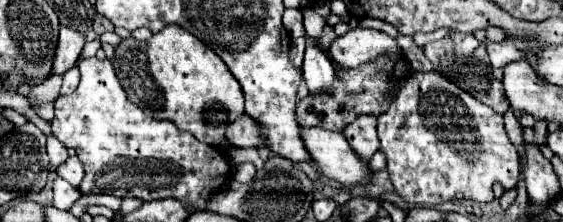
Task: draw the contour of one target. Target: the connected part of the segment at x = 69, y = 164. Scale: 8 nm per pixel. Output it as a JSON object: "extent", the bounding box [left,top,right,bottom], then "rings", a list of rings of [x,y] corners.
{"extent":[57,156,83,186],"rings":[[[71,156],[71,158],[67,158],[59,168],[57,168],[57,174],[63,178],[63,180],[67,180],[71,186],[79,186],[81,184],[81,180],[83,180],[83,166],[81,166],[81,160],[77,158],[77,156]]]}

